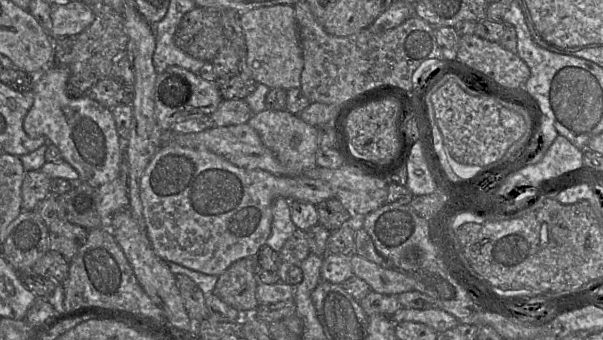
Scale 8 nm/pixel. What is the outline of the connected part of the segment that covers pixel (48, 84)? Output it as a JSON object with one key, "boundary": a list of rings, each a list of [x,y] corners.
{"boundary":[[[51,64],[37,75],[33,87],[34,103],[24,118],[23,128],[31,138],[45,136],[60,150],[63,160],[79,174],[79,181],[97,189],[120,175],[123,140],[119,137],[111,109],[84,95],[70,97],[66,87],[70,69]]]}

